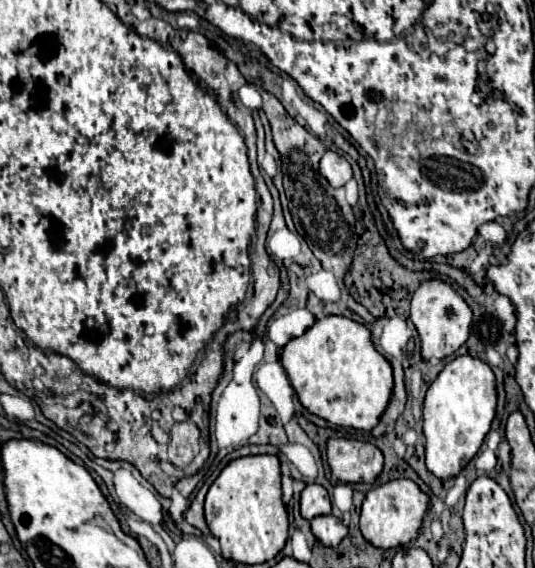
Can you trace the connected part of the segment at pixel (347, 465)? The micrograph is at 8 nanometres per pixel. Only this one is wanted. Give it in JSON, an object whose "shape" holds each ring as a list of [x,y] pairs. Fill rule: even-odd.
{"shape":[[[329,439],[327,461],[331,475],[343,483],[373,483],[383,471],[383,455],[373,443]]]}

